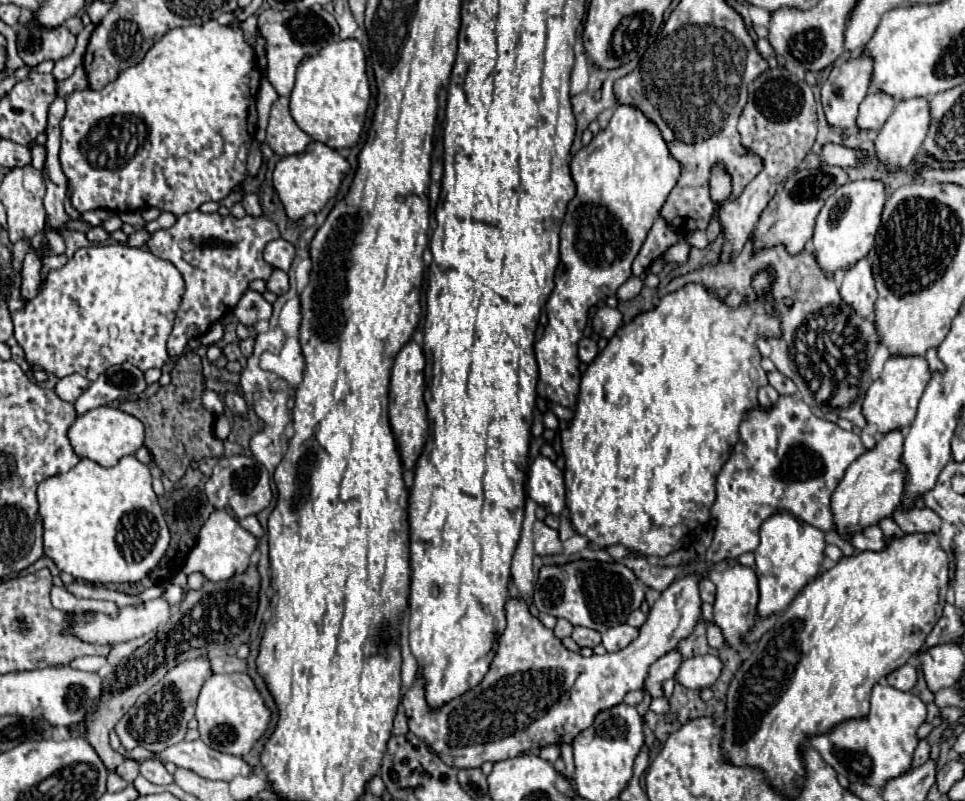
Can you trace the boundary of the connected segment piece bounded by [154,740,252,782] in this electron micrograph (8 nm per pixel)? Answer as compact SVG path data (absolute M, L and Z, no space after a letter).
M202 740L194 742L178 742L160 752L154 752L154 758L162 764L174 762L178 768L188 768L210 780L226 780L230 782L236 776L252 774L252 768L238 756L222 754Z

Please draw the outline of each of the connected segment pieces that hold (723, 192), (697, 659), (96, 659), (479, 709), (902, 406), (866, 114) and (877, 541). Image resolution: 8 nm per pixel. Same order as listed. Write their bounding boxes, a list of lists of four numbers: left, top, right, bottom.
[[710,166,730,202],[676,654,724,688],[68,656,106,672],[404,574,702,768],[862,356,932,434],[856,92,896,130],[852,526,890,552]]

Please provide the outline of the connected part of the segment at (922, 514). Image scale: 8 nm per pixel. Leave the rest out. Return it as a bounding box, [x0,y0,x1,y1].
[894,508,942,534]

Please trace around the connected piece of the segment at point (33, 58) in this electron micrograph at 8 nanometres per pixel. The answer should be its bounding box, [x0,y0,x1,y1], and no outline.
[16,20,76,66]

